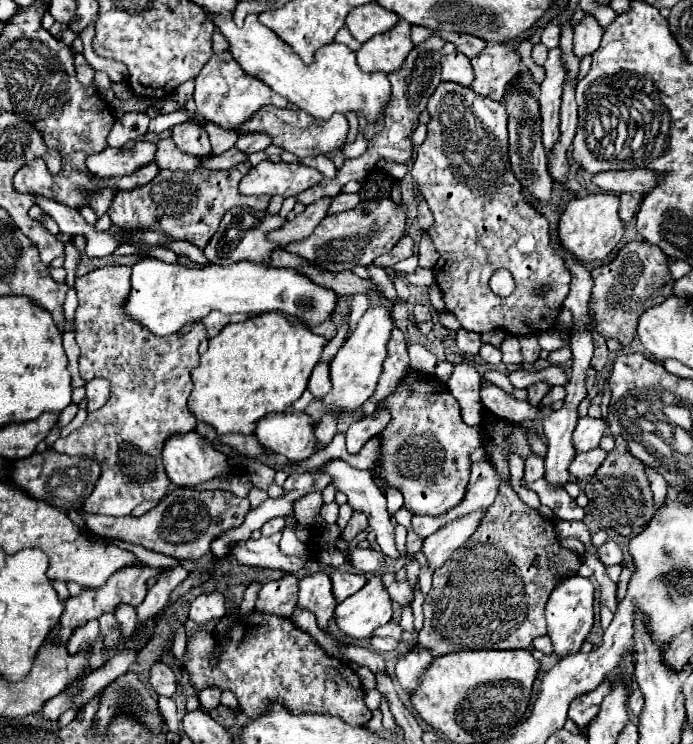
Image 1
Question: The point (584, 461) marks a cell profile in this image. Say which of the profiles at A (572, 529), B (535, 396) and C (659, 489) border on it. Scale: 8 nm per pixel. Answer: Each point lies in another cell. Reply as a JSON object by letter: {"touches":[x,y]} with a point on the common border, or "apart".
{"A":"apart","B":"apart","C":"apart"}

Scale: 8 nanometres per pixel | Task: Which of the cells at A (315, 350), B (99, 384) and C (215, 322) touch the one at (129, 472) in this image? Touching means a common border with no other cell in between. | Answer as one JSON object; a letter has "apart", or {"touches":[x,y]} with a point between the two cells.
{"A":{"touches":[191,390]},"B":{"touches":[109,394]},"C":{"touches":[205,328]}}

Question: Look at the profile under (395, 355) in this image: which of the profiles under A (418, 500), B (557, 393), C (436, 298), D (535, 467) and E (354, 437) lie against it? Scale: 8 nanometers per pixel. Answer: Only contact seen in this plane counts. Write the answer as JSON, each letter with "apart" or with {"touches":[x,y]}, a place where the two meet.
{"A":{"touches":[393,392]},"B":"apart","C":"apart","D":"apart","E":{"touches":[369,415]}}

